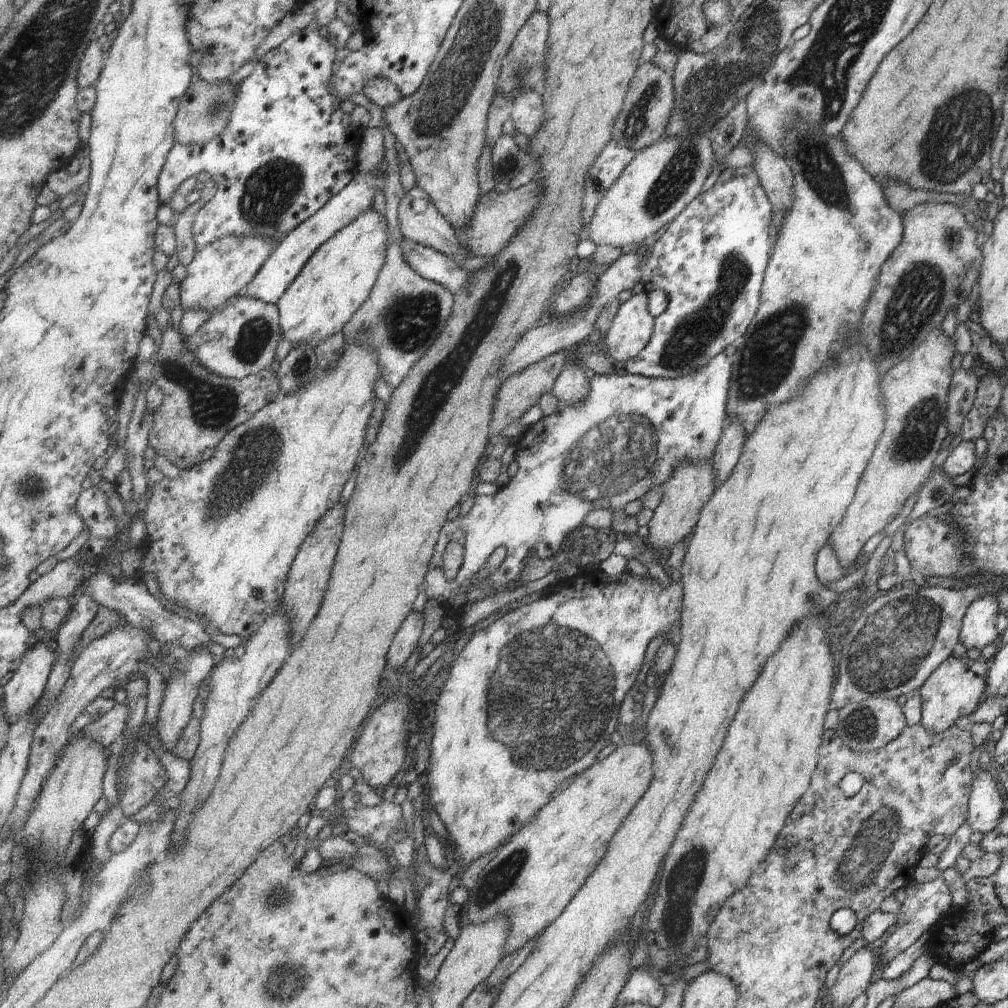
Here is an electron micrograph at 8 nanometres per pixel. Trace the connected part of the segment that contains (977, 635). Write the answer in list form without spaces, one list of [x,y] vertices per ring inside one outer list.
[[[984,592],[984,596],[974,600],[966,608],[966,613],[962,618],[959,642],[968,650],[978,648],[981,651],[988,644],[999,642],[998,614],[1000,614],[1000,604],[998,604],[996,594]]]

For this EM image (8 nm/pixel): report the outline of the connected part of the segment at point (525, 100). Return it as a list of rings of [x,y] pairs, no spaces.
[[[524,89],[515,96],[510,108],[519,132],[534,138],[544,128],[544,98],[537,90]]]

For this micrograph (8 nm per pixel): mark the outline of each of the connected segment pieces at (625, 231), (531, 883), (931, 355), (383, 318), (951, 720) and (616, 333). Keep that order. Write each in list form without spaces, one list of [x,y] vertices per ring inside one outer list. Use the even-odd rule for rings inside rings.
[[[705,136],[668,137],[660,143],[645,148],[637,154],[636,160],[628,166],[619,181],[610,188],[604,200],[598,205],[594,220],[589,224],[589,236],[598,247],[612,245],[615,247],[632,246],[648,240],[660,232],[666,224],[674,223],[712,182],[712,168],[716,166],[716,156],[711,147],[711,140]]]
[[[622,744],[610,756],[583,772],[567,789],[552,799],[484,868],[476,886],[469,891],[465,907],[472,924],[479,925],[498,917],[511,919],[507,954],[514,954],[545,932],[567,911],[587,880],[607,858],[611,842],[622,830],[640,800],[650,791],[656,778],[656,760],[644,744]]]
[[[941,328],[934,329],[908,358],[881,378],[879,389],[884,396],[885,429],[860,476],[856,496],[848,506],[846,516],[836,528],[836,534],[830,536],[830,546],[845,573],[852,568],[868,540],[896,519],[906,500],[934,473],[934,461],[949,433],[947,398],[954,356],[953,337],[948,339]]]
[[[364,93],[352,94],[347,97],[355,105],[364,106],[370,111],[371,120],[368,128],[381,128],[384,132],[384,146],[386,146],[388,182],[385,190],[387,196],[387,218],[389,219],[389,232],[392,236],[387,266],[379,276],[371,299],[355,314],[355,318],[347,324],[344,330],[346,342],[367,341],[375,352],[379,354],[379,363],[383,366],[383,378],[390,386],[397,389],[406,380],[412,366],[438,342],[442,330],[446,328],[448,318],[454,312],[455,293],[446,285],[422,276],[405,259],[400,220],[400,209],[404,197],[407,195],[406,188],[402,186],[400,176],[400,160],[397,157],[395,145],[397,137],[389,130],[383,121],[384,110],[382,106],[370,101]]]
[[[951,655],[944,660],[918,691],[922,697],[922,716],[919,724],[924,724],[928,732],[944,732],[955,726],[958,718],[970,716],[975,712],[985,696],[989,665],[990,661],[982,656],[970,659],[966,655]]]
[[[644,291],[628,299],[615,316],[614,324],[602,342],[616,360],[634,360],[652,342],[657,318],[650,312],[650,298]]]

